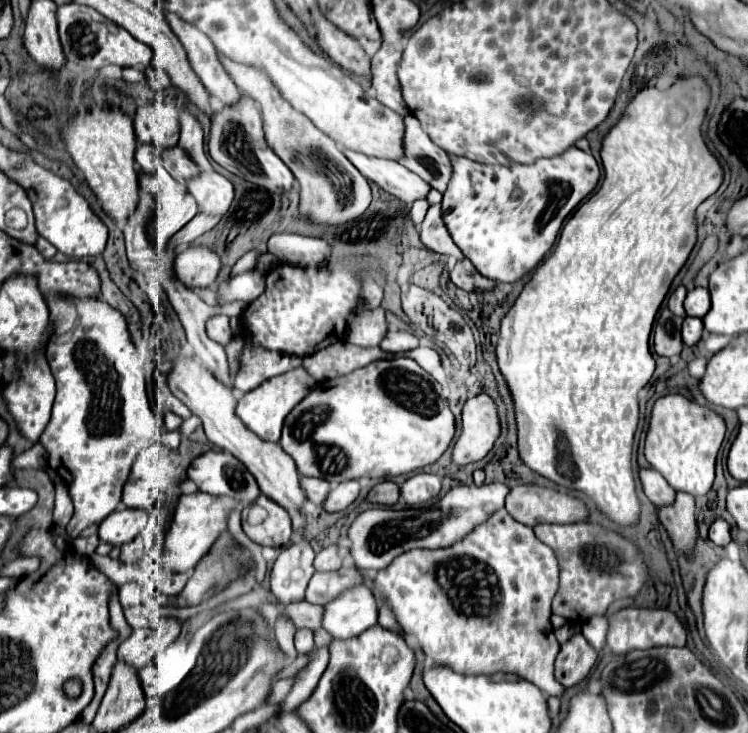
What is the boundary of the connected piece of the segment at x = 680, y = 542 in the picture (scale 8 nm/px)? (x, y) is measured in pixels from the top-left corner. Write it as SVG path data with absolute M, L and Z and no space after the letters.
M677 491L677 497L671 505L659 507L659 519L663 527L671 533L673 545L679 553L691 555L695 539L697 539L697 523L695 523L695 499L689 493Z

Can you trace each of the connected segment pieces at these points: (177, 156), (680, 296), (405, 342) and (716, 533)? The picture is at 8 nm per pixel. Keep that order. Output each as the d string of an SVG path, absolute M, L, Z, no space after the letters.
M181 147L167 149L165 153L169 155L169 159L171 159L173 165L175 165L175 169L169 169L171 175L175 175L175 177L183 177L183 179L193 179L193 177L199 175L197 165L195 165L195 163L193 163L185 153L183 153Z
M679 285L679 287L671 293L671 297L669 297L669 301L667 301L667 307L669 307L671 313L675 313L675 315L679 315L679 317L685 317L685 309L683 309L683 299L685 299L685 295L687 295L687 289L685 289L683 285Z
M387 331L379 347L387 353L403 353L419 347L419 339L407 331Z
M721 517L721 519L715 519L715 523L711 525L709 529L709 539L719 545L719 547L725 547L729 541L731 541L731 525Z

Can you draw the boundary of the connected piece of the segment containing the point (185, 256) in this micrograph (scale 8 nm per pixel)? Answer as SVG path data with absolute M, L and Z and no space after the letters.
M187 247L175 255L173 271L175 277L191 291L207 289L217 279L221 261L207 247Z

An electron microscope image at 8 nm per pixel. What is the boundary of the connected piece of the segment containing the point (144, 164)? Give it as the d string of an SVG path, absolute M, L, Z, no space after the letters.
M139 145L135 151L135 161L143 173L155 173L163 163L161 149L157 145Z

